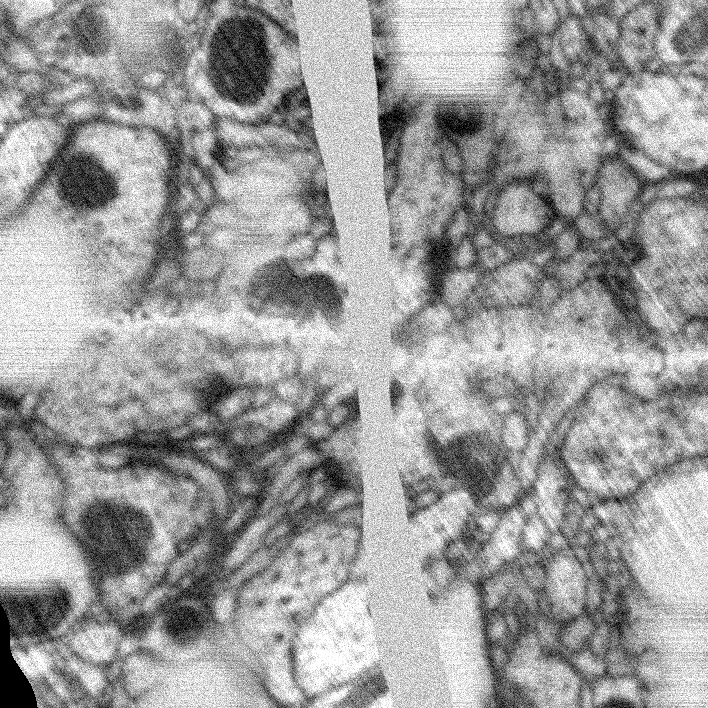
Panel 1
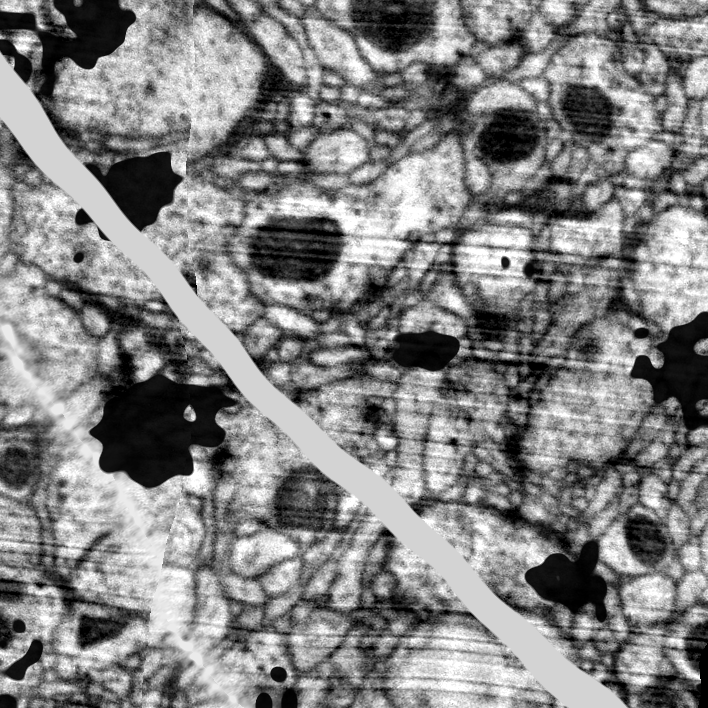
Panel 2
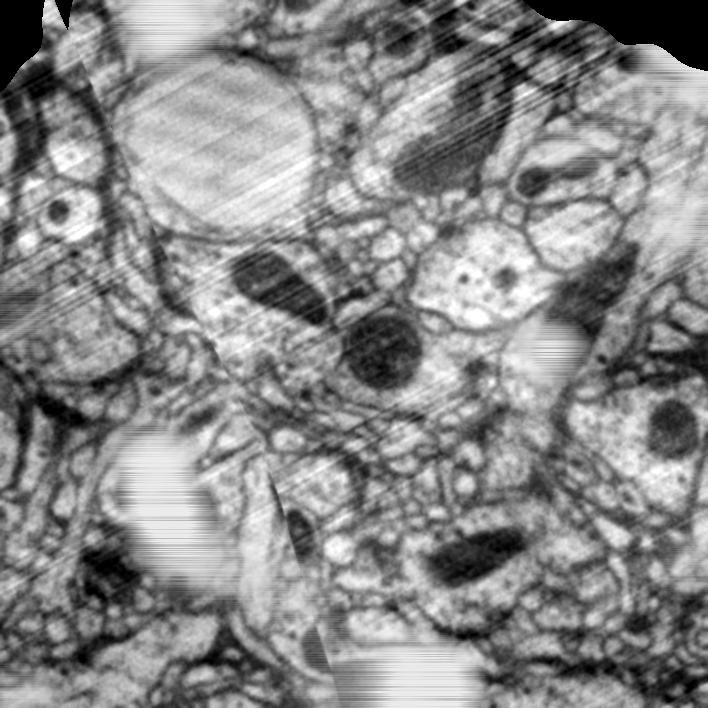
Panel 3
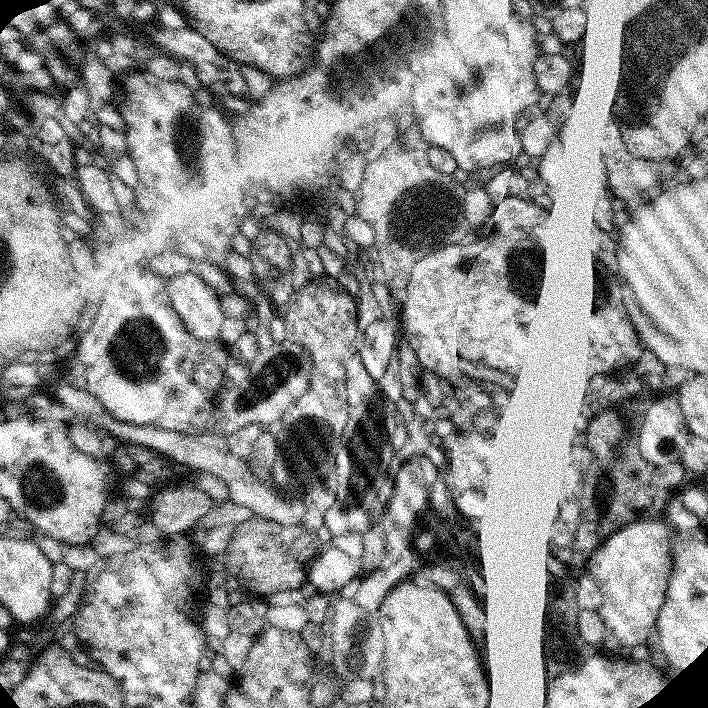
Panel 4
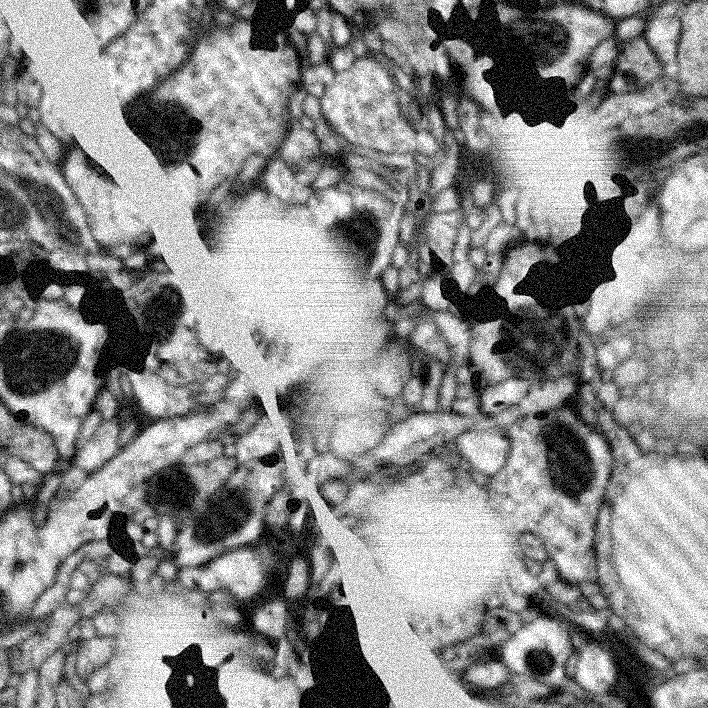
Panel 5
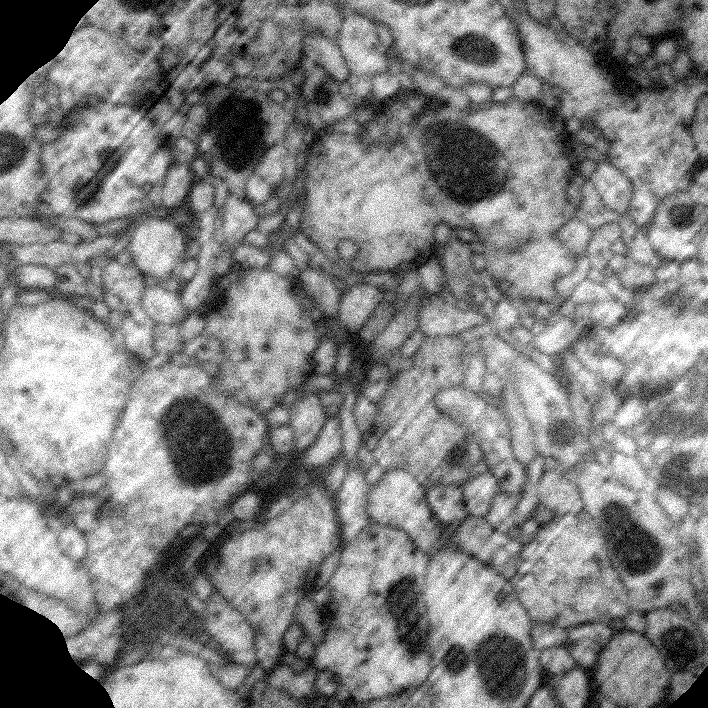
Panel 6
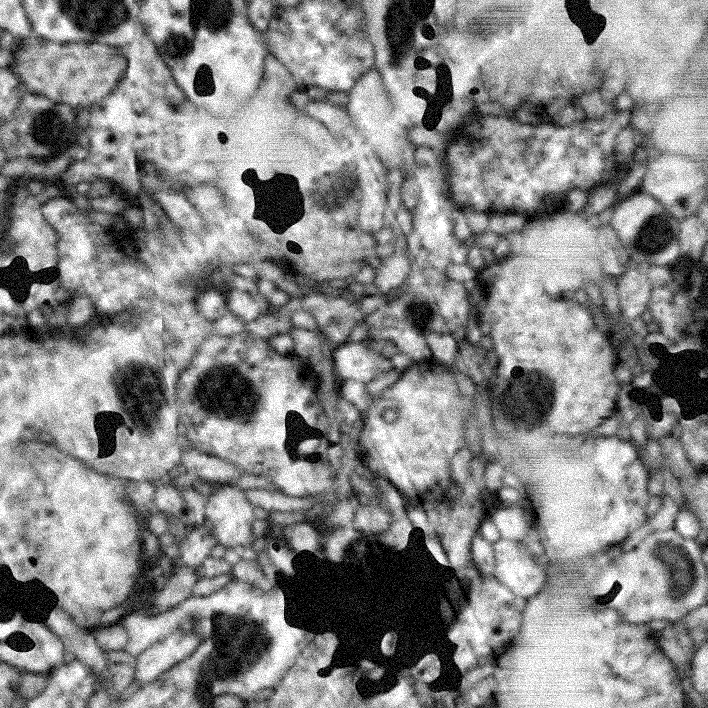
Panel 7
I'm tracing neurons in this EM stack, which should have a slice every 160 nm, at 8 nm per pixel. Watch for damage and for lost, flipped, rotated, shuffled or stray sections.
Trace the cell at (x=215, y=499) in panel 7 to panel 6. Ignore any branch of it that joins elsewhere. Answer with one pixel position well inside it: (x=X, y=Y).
(x=156, y=244)

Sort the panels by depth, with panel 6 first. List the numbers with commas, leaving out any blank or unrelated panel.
6, 7, 2, 1, 5, 3, 4

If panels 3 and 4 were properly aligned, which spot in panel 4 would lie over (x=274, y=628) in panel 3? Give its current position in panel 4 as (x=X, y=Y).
(x=168, y=418)

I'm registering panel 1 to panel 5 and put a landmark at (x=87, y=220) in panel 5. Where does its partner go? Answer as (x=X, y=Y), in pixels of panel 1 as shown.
(x=132, y=119)

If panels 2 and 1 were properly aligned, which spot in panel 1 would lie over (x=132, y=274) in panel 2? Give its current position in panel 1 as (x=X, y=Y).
(x=186, y=392)

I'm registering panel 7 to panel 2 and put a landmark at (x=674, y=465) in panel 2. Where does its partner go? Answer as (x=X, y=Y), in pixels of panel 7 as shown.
(x=651, y=320)

